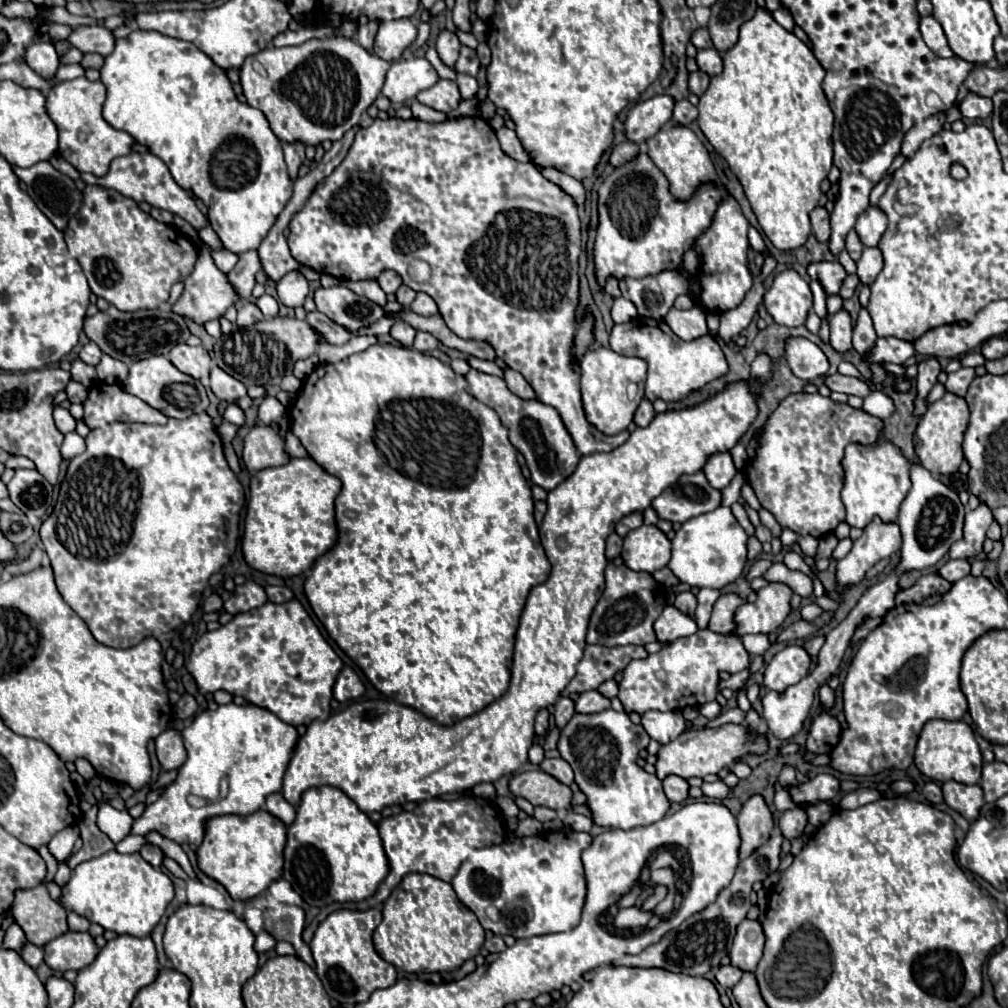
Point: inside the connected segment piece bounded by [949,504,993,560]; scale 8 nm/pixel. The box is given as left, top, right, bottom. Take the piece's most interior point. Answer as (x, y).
(977, 521)

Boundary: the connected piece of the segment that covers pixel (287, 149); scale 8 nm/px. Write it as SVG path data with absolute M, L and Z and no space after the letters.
M301 142L283 144L283 152L285 152L285 162L287 162L291 178L297 178L297 170L305 160L305 144L301 144Z

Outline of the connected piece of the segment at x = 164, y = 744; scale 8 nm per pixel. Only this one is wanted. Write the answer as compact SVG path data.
M165 730L163 734L157 736L155 740L157 744L157 758L163 766L163 770L173 770L179 768L185 762L185 748L183 748L183 740L181 740L181 732L177 730Z

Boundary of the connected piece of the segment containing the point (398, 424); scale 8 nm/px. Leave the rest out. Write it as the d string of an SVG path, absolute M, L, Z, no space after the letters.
M375 344L365 352L351 354L337 364L317 366L303 380L295 402L289 406L289 418L291 432L305 446L309 456L327 474L343 482L343 488L335 498L337 542L331 550L315 560L311 576L305 580L307 600L315 616L325 626L327 634L353 662L361 666L361 670L377 690L381 690L385 696L397 696L397 702L415 708L417 712L437 720L439 724L459 722L461 718L467 718L483 710L487 704L495 702L507 690L511 680L513 640L527 594L539 580L545 582L551 570L545 550L541 548L539 530L533 518L531 486L521 474L517 450L509 442L509 430L501 424L501 418L487 404L481 404L481 400L467 392L465 376L453 372L449 364L443 364L429 354L391 344Z

